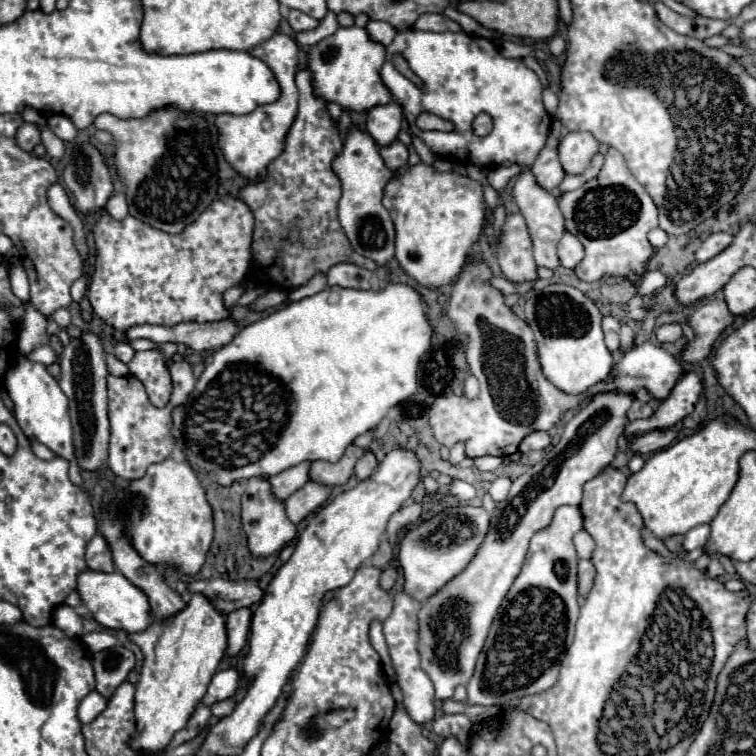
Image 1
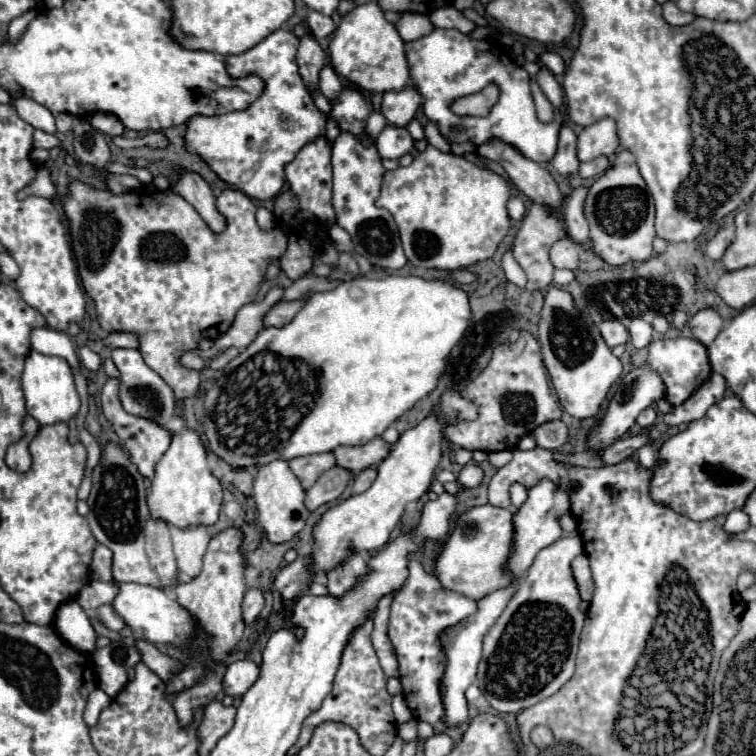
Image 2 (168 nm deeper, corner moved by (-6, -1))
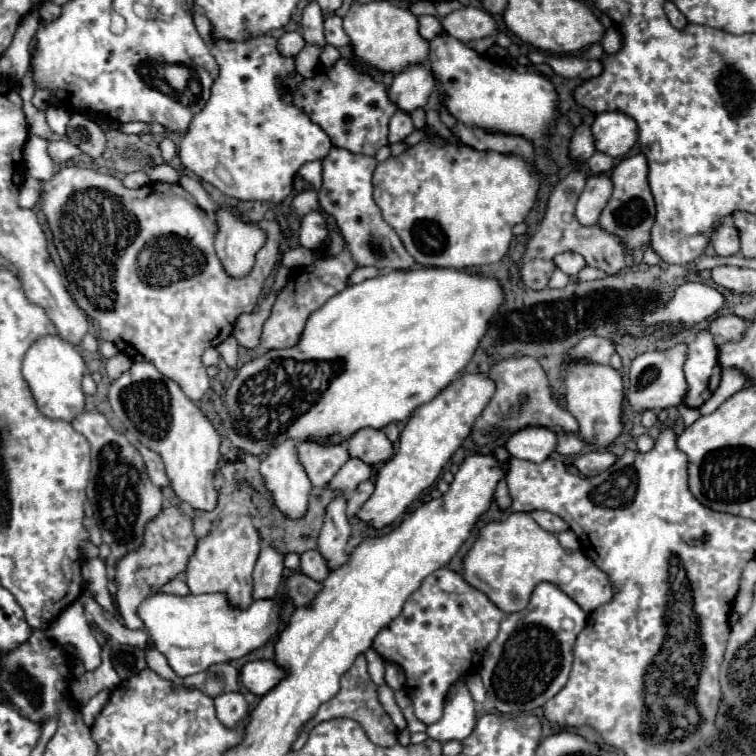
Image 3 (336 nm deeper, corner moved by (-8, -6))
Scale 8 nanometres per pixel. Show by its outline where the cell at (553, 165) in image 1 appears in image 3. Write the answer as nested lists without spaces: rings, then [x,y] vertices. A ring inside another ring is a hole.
[[[581,124],[577,126],[573,140],[571,140],[571,154],[577,160],[589,160],[595,152],[595,138],[591,134],[591,126]]]

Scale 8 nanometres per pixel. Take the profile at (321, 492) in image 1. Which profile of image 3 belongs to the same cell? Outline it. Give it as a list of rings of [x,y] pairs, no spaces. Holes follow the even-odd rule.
[[[349,458],[335,474],[335,478],[329,482],[329,486],[341,492],[355,490],[361,482],[369,480],[371,476],[373,476],[373,466],[369,466],[367,462],[361,462],[359,458]]]

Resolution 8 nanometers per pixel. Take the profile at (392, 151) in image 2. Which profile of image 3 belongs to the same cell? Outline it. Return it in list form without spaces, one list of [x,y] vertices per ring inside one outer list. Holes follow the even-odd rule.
[[[397,110],[397,112],[393,114],[393,118],[389,120],[389,142],[391,142],[391,144],[393,144],[393,142],[401,142],[401,140],[407,138],[413,130],[415,130],[415,126],[413,126],[411,116],[409,116],[407,112],[403,112],[403,110]]]

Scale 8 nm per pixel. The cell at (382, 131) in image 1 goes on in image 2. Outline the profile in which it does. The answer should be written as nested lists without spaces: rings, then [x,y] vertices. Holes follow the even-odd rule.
[[[405,87],[399,93],[385,93],[381,101],[381,113],[389,125],[409,125],[415,117],[415,111],[421,105],[421,95],[415,87]]]

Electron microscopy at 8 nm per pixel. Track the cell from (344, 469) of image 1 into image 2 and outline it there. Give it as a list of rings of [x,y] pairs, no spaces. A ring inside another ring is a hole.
[[[375,437],[361,447],[339,447],[333,451],[333,455],[337,459],[337,467],[357,473],[361,469],[379,465],[389,455],[389,443],[381,437]]]

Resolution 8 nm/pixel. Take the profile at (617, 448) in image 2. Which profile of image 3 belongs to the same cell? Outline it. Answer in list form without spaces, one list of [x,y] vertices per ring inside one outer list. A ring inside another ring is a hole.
[[[593,450],[589,454],[581,454],[573,460],[575,468],[583,474],[583,476],[597,476],[599,472],[607,470],[613,462],[617,460],[615,454],[611,452],[603,452],[603,450]]]

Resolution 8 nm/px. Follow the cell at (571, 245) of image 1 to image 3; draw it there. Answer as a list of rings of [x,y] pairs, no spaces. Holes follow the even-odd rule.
[[[593,174],[587,180],[587,186],[585,186],[583,194],[579,196],[577,212],[575,212],[577,220],[585,226],[597,224],[599,214],[605,208],[611,190],[613,190],[613,182],[611,182],[609,174]]]

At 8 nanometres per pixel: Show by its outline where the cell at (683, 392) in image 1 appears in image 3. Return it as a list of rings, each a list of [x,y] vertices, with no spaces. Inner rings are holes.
[[[729,368],[729,370],[723,370],[723,378],[721,378],[721,384],[719,388],[713,392],[713,396],[701,406],[701,414],[711,414],[713,410],[719,408],[719,404],[723,404],[727,398],[731,398],[737,390],[745,388],[749,382],[747,374],[743,370],[737,370],[737,368]]]

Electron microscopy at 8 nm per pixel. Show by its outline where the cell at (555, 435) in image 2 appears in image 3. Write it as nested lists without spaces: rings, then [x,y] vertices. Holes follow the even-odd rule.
[[[559,432],[557,434],[559,442],[557,442],[557,452],[563,456],[573,456],[579,454],[583,450],[583,440],[577,434],[571,432]]]

